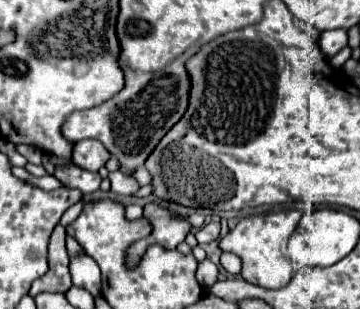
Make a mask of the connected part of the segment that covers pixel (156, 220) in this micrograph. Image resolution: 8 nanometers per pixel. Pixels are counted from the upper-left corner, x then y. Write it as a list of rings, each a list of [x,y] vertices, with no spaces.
[[[156,203],[144,205],[144,217],[154,227],[148,241],[158,243],[166,249],[176,249],[176,245],[182,243],[186,239],[186,235],[192,231],[192,225],[188,221],[184,221],[182,215],[168,211]]]

